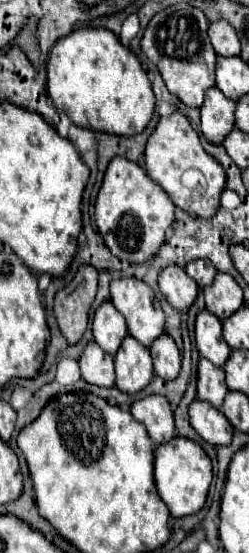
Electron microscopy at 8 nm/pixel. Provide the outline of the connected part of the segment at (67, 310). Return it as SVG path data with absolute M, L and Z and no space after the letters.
M84 265L84 269L76 273L74 281L66 289L60 289L56 293L54 317L68 343L76 343L84 335L88 311L96 297L96 289L98 289L98 271L92 265Z

